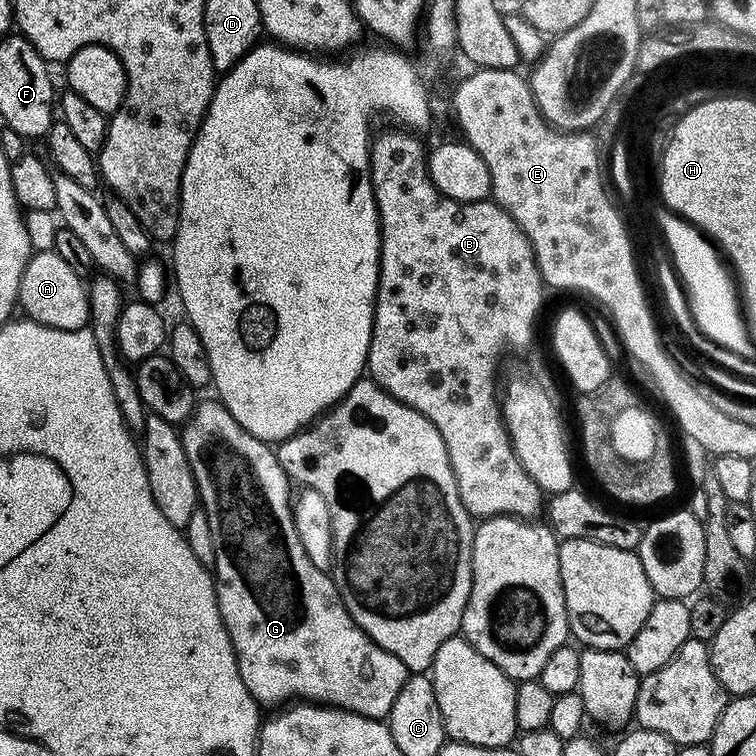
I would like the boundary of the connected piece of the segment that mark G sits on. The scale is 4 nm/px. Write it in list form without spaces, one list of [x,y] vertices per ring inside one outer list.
[[[216,402],[213,403],[213,408],[204,408],[201,407],[199,409],[200,412],[200,428],[205,432],[206,435],[212,439],[212,450],[216,454],[216,457],[212,460],[212,472],[216,475],[216,484],[220,487],[220,512],[218,511],[218,531],[219,531],[219,547],[222,549],[222,554],[217,555],[216,563],[214,568],[214,583],[216,585],[216,598],[217,598],[217,606],[220,607],[220,614],[222,618],[222,622],[224,623],[224,628],[228,631],[228,636],[232,640],[232,650],[236,653],[237,661],[240,665],[240,677],[242,678],[242,682],[246,686],[246,690],[248,693],[252,695],[253,701],[257,705],[265,706],[264,704],[280,704],[276,706],[284,706],[289,702],[295,701],[297,698],[303,698],[305,701],[314,703],[314,704],[323,704],[325,706],[331,706],[334,708],[343,708],[346,712],[356,712],[360,716],[368,716],[372,720],[384,720],[390,714],[390,710],[394,706],[394,698],[398,698],[398,690],[402,690],[402,686],[404,685],[405,680],[408,679],[410,673],[408,671],[408,667],[402,663],[398,658],[394,658],[393,656],[389,656],[388,653],[384,652],[377,646],[373,640],[371,640],[362,629],[356,625],[352,621],[352,616],[348,613],[347,608],[344,606],[343,600],[340,598],[340,589],[338,587],[337,581],[335,579],[332,580],[327,576],[326,573],[323,572],[320,568],[315,568],[313,557],[309,556],[307,550],[304,549],[304,543],[300,540],[300,534],[296,529],[296,521],[293,519],[292,510],[293,505],[290,503],[290,496],[288,500],[288,484],[290,485],[289,476],[284,473],[282,470],[282,466],[278,462],[278,458],[276,457],[275,451],[271,447],[267,448],[265,441],[261,439],[257,433],[249,430],[245,425],[240,424],[236,421],[234,417],[228,413],[227,408],[224,407],[223,404]]]

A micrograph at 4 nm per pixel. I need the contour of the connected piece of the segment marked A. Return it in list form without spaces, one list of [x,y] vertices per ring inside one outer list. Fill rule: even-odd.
[[[55,250],[37,251],[28,261],[20,279],[19,307],[24,307],[23,315],[46,327],[62,331],[74,331],[89,327],[88,298],[86,284],[80,281],[77,265],[66,262]]]

